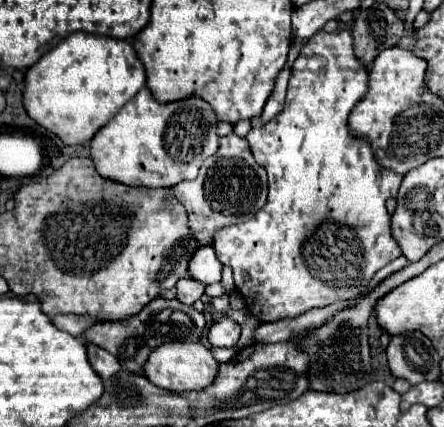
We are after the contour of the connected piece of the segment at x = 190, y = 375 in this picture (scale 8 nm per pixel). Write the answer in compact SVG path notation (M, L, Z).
M167 342L167 346L159 346L155 354L147 360L147 366L143 366L145 376L159 388L167 388L173 392L187 392L187 390L203 390L207 388L215 374L217 374L219 362L213 358L211 350L205 348L201 342Z

